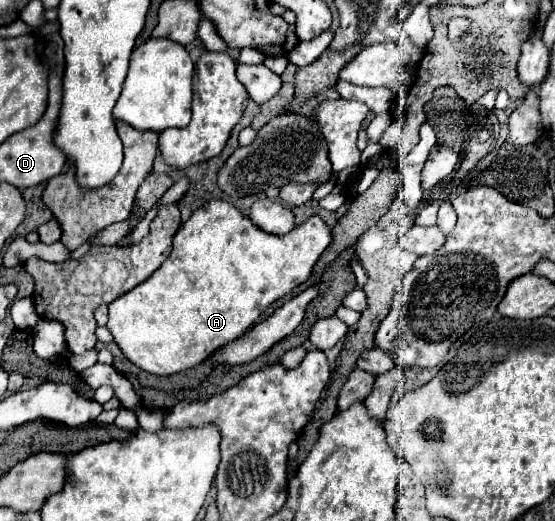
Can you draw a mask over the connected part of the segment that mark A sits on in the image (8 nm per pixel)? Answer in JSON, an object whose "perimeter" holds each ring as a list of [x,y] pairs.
{"perimeter":[[[211,200],[203,208],[195,210],[187,224],[177,230],[169,258],[153,272],[153,276],[109,304],[109,322],[107,306],[99,306],[95,310],[95,320],[99,326],[107,324],[123,356],[137,368],[155,376],[183,372],[201,364],[217,348],[237,340],[269,304],[303,284],[329,242],[331,230],[319,216],[295,226],[289,234],[275,236],[251,224],[249,216],[241,214],[233,204],[225,200]]]}

